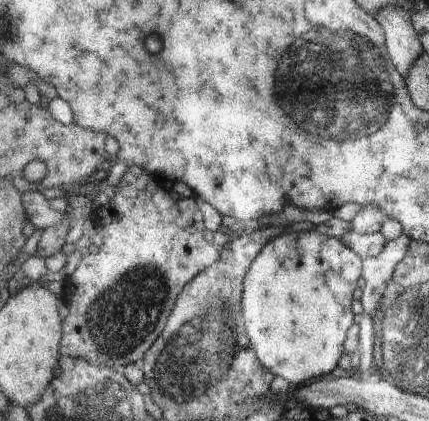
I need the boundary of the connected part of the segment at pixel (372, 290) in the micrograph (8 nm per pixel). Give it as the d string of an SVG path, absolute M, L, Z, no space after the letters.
M402 234L398 238L388 241L384 251L378 257L364 259L364 297L362 303L365 313L375 318L381 303L385 299L387 289L394 279L400 264L407 258L412 238Z

